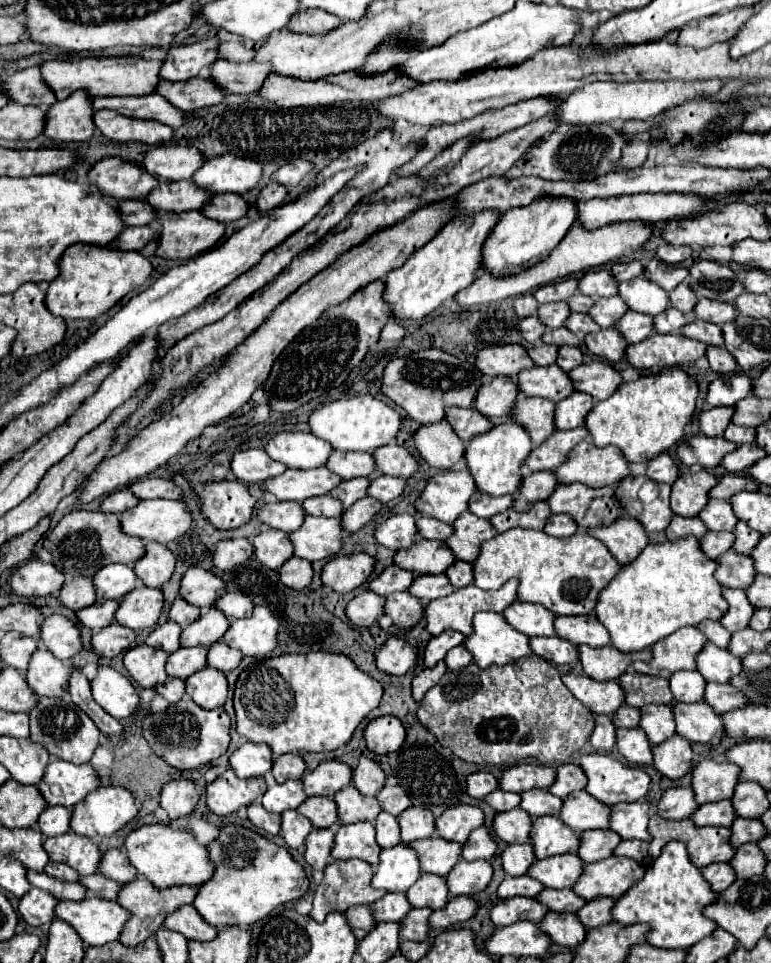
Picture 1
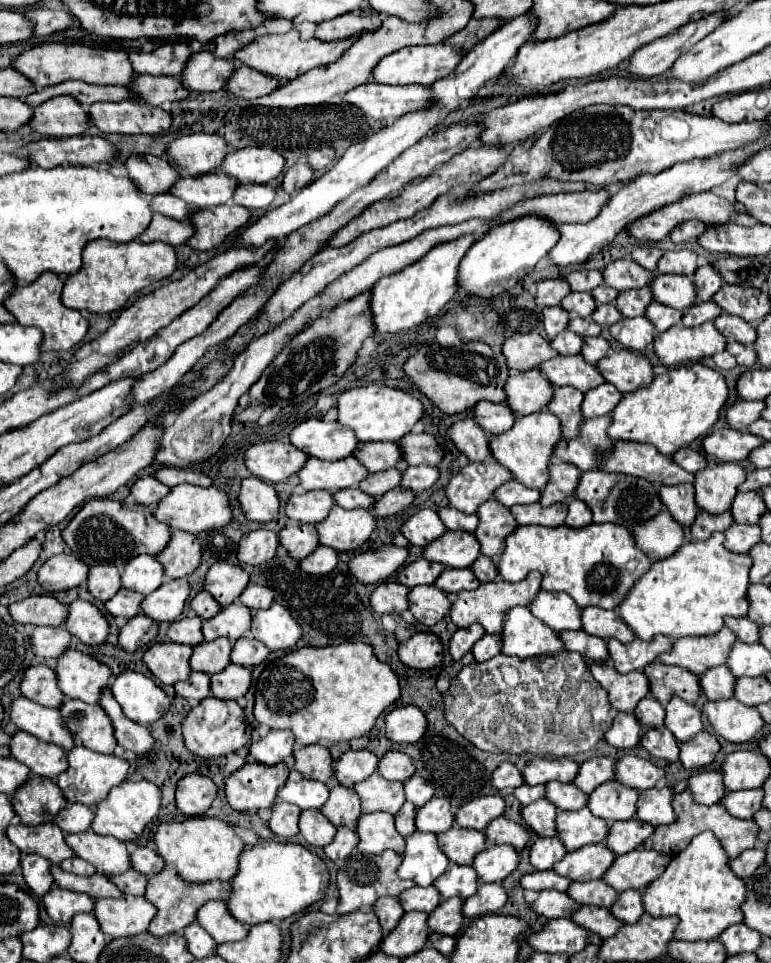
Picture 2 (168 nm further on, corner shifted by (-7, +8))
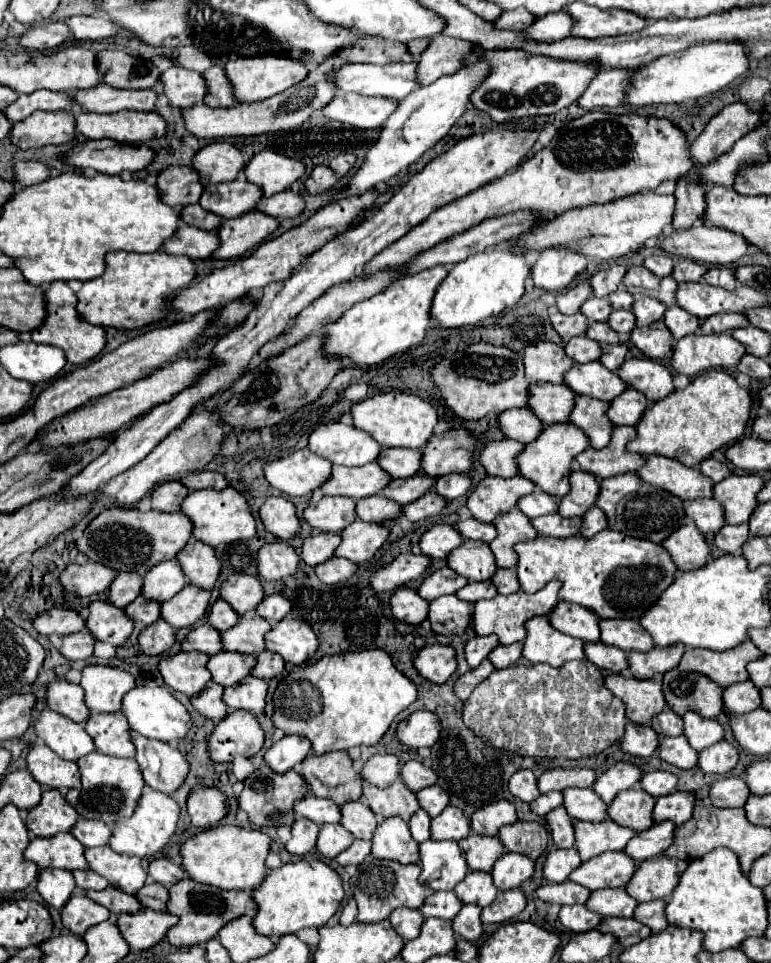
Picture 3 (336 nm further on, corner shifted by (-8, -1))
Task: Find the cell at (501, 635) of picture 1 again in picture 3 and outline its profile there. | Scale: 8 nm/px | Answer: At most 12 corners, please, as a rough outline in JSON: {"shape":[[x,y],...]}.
{"shape":[[546,617],[524,623],[522,657],[560,667],[584,659],[582,641],[550,627]]}

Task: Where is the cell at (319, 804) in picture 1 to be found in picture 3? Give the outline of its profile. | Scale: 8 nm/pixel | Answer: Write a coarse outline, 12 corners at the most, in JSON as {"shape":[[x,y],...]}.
{"shape":[[364,801],[340,807],[340,825],[356,839],[370,839],[378,825]]}

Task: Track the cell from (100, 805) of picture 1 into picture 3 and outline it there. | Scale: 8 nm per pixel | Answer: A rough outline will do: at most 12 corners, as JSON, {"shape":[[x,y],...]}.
{"shape":[[148,789],[120,817],[108,845],[150,857],[170,839],[178,805]]}

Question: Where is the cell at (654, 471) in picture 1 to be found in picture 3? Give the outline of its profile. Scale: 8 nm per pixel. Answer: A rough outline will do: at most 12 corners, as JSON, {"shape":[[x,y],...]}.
{"shape":[[704,459],[698,469],[714,483],[722,481],[730,471],[724,463]]}

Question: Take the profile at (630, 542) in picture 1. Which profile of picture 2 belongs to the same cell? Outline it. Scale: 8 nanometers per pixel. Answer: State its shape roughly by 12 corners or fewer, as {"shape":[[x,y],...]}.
{"shape":[[669,512],[633,526],[637,546],[653,562],[685,542]]}

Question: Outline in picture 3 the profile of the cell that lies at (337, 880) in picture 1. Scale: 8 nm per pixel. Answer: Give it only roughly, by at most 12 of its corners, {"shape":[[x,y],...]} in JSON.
{"shape":[[368,857],[350,877],[358,921],[396,907],[418,909],[432,893],[418,865]]}

